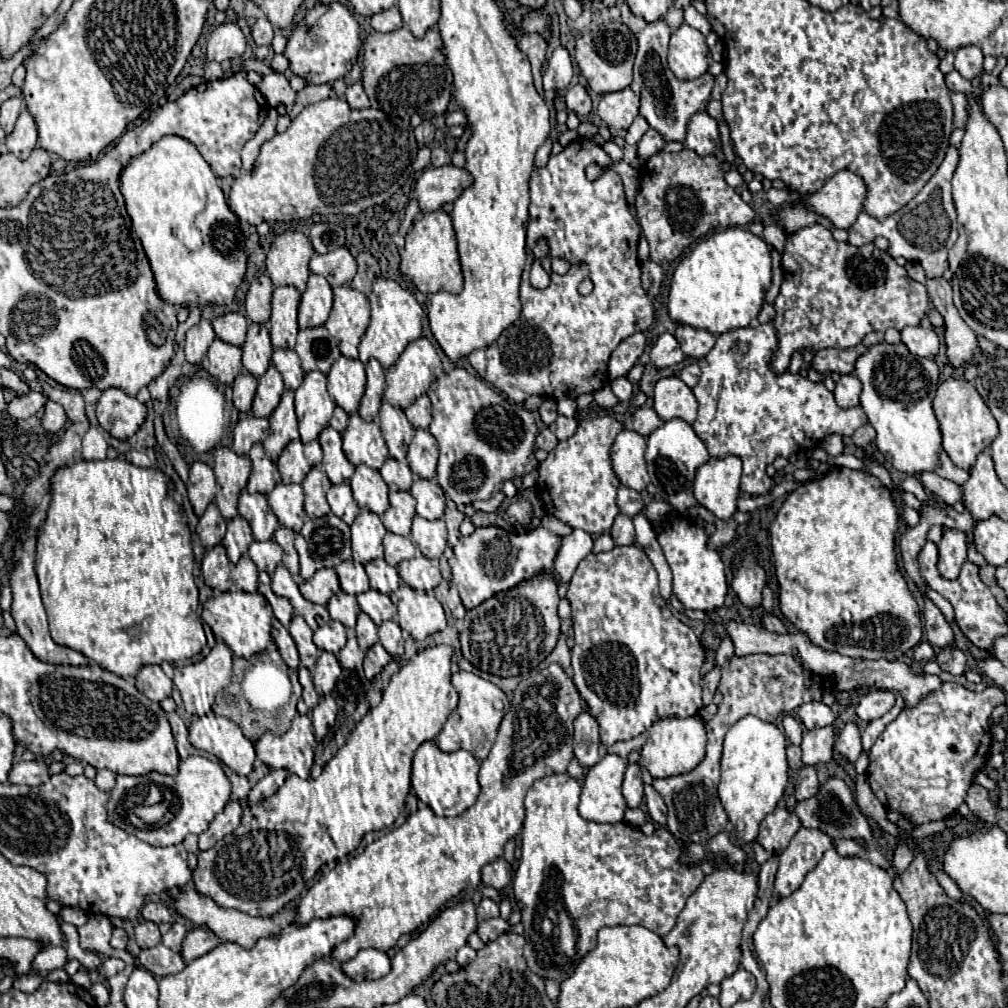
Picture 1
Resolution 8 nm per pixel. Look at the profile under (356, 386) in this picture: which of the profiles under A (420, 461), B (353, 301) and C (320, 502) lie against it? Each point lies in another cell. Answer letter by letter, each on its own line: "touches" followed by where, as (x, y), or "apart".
A: apart
B: touches (349, 357)
C: apart

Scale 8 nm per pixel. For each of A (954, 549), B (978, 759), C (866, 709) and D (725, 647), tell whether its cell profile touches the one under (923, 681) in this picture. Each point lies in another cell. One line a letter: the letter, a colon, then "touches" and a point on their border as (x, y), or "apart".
A: apart
B: touches (924, 698)
C: touches (880, 689)
D: touches (733, 645)

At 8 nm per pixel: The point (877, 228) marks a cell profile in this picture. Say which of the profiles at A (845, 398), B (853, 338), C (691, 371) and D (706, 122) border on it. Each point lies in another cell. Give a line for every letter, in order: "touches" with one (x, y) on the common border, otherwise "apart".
A: apart
B: touches (858, 246)
C: apart
D: apart

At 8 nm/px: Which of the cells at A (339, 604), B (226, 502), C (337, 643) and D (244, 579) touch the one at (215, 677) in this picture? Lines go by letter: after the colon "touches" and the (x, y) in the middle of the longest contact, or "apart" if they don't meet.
A: apart
B: apart
C: apart
D: apart

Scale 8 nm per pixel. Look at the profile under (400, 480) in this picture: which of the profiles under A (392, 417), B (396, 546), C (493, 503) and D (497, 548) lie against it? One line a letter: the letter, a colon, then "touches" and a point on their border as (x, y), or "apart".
A: touches (397, 460)
B: apart
C: apart
D: apart

